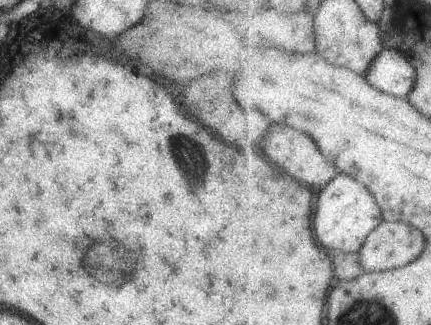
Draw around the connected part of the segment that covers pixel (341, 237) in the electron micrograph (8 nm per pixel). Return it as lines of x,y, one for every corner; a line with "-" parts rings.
345,173
323,189
325,191
318,197
317,237
333,253
336,250
353,254
360,252
368,237
385,221
384,210
381,209
376,195
355,177

